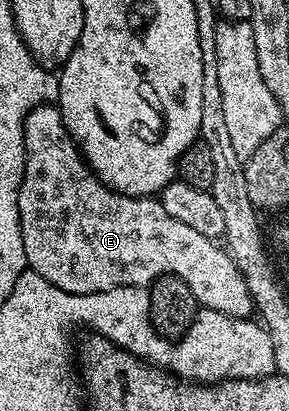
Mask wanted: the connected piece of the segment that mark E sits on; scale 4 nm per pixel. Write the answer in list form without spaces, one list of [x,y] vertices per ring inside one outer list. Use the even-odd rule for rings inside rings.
[[[41,104],[38,109],[39,116],[41,128],[37,132],[29,131],[24,138],[24,177],[22,178],[22,187],[18,194],[18,210],[24,208],[24,216],[32,216],[32,220],[40,220],[40,224],[36,224],[36,228],[28,228],[28,232],[32,232],[32,236],[28,236],[28,244],[32,244],[32,260],[36,260],[36,256],[60,256],[60,260],[64,260],[64,264],[60,264],[60,272],[56,272],[56,264],[52,264],[52,272],[48,272],[46,282],[50,282],[70,294],[94,294],[102,290],[114,290],[118,286],[134,286],[135,284],[148,286],[151,285],[153,280],[157,280],[159,276],[177,276],[182,278],[182,282],[186,282],[186,286],[190,286],[197,305],[210,310],[225,312],[231,316],[248,318],[253,315],[254,305],[250,290],[246,286],[238,266],[215,239],[203,237],[202,234],[198,234],[197,230],[192,230],[185,223],[178,222],[177,218],[170,217],[169,214],[166,214],[166,210],[163,209],[159,199],[150,196],[127,196],[105,186],[92,173],[92,169],[89,168],[88,163],[81,156],[80,149],[72,141],[72,135],[66,130],[64,119],[60,117],[60,109],[56,104]]]

